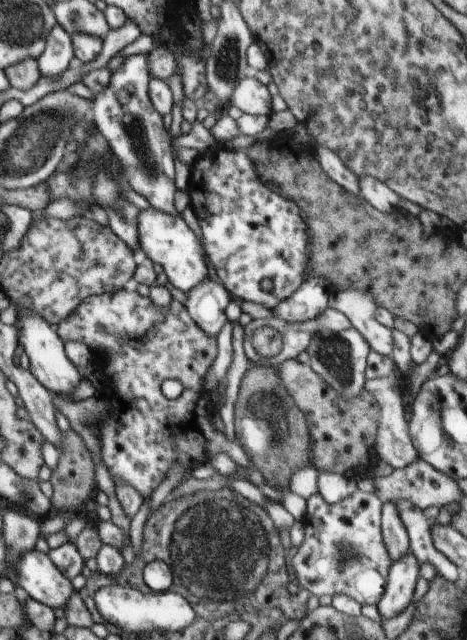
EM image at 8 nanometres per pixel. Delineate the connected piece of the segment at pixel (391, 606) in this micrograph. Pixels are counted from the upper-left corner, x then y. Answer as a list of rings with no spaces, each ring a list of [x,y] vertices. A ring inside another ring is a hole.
[[[411,552],[393,562],[389,569],[385,592],[376,604],[383,619],[401,614],[413,600],[419,576],[419,562]]]

